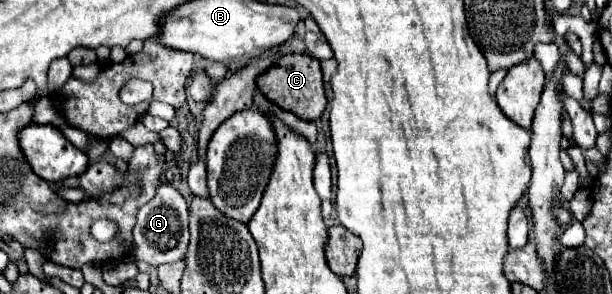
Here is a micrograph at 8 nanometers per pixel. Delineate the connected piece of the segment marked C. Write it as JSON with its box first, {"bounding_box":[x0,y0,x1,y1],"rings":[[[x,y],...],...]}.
{"bounding_box":[256,52,326,120],"rings":[[[294,52],[282,54],[266,72],[262,72],[256,78],[256,84],[270,102],[278,104],[280,108],[284,108],[288,112],[294,112],[296,116],[300,116],[304,120],[320,118],[326,108],[322,70],[320,70],[320,62],[314,56],[294,54]]]}

